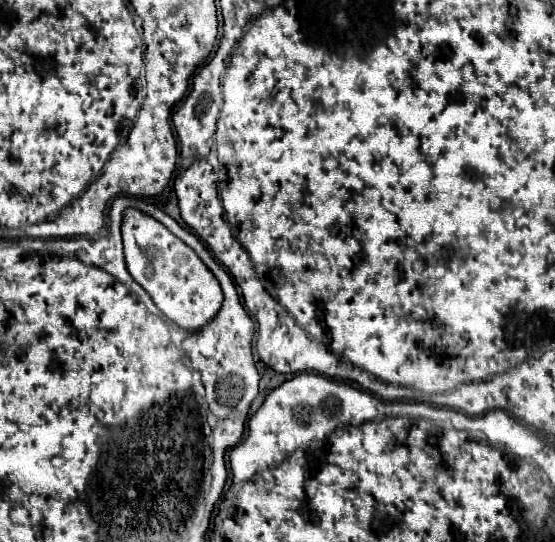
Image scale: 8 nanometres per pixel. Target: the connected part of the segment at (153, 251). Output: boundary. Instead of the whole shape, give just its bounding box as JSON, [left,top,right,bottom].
[121,208,223,332]

